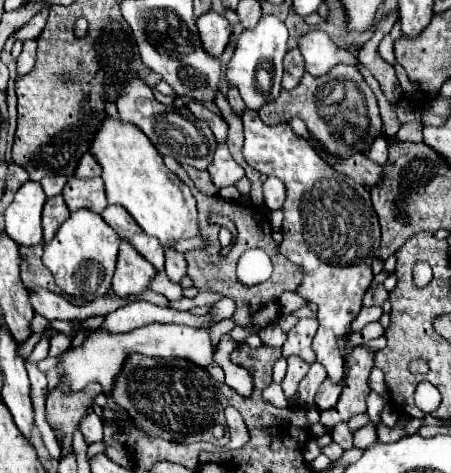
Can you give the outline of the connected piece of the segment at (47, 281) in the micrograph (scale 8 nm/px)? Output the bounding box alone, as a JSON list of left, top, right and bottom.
[20,245,62,295]

